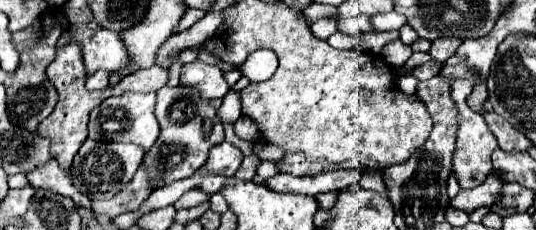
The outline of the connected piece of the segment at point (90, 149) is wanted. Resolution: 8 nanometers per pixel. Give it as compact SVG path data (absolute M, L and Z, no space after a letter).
M85 139L81 145L73 165L71 165L71 179L73 185L83 193L83 195L97 195L97 193L107 193L115 195L119 193L135 175L137 167L143 161L145 151L139 145L125 145L125 143L113 143L113 141L95 141L95 139Z

